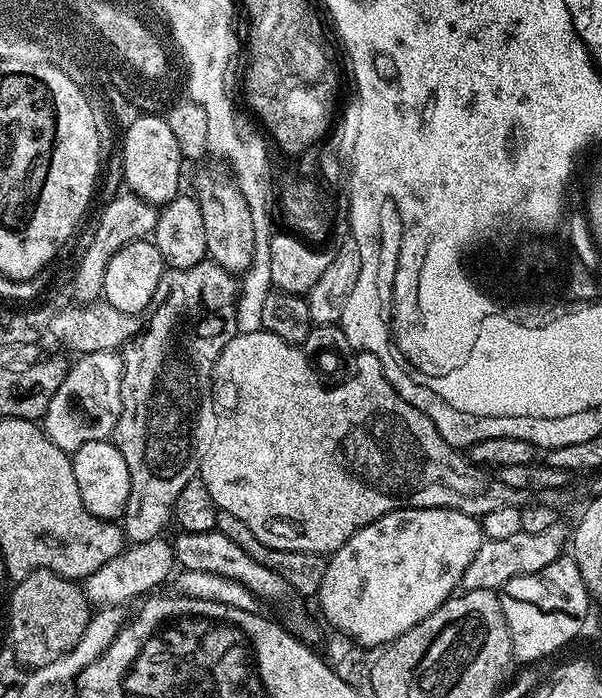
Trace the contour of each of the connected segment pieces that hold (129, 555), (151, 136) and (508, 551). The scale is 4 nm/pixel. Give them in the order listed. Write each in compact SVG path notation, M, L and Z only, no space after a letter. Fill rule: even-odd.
M165 537L148 539L146 542L125 547L114 558L99 567L94 574L83 581L82 587L91 605L108 607L125 605L128 600L141 599L153 593L167 577L171 577L175 567L172 545Z
M153 114L141 115L124 132L124 180L127 191L133 192L136 196L142 197L146 202L157 206L169 204L181 191L180 188L180 167L186 164L184 155L178 150L178 142L170 130L167 119L163 115L152 116Z
M560 522L550 526L550 530L542 530L539 534L519 532L511 538L485 540L474 562L466 566L463 587L467 590L499 590L506 582L510 582L510 578L522 574L534 574L542 570L542 566L550 566L550 562L561 559L565 555L569 540L569 529L564 529L563 523Z

